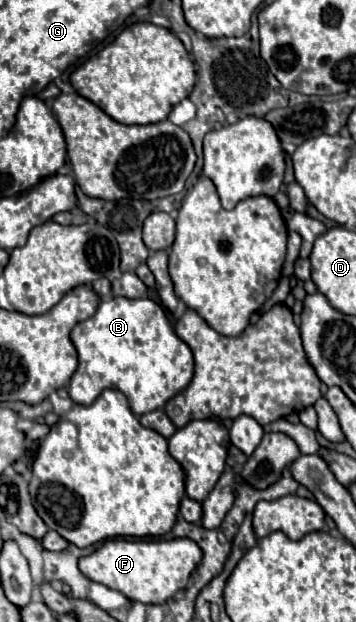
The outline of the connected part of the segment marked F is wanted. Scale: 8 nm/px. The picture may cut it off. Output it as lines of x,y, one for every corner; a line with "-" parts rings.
107,540
93,554
79,558
79,570
93,582
121,592
133,602
163,604
183,590
191,572
201,560
201,550
193,540

